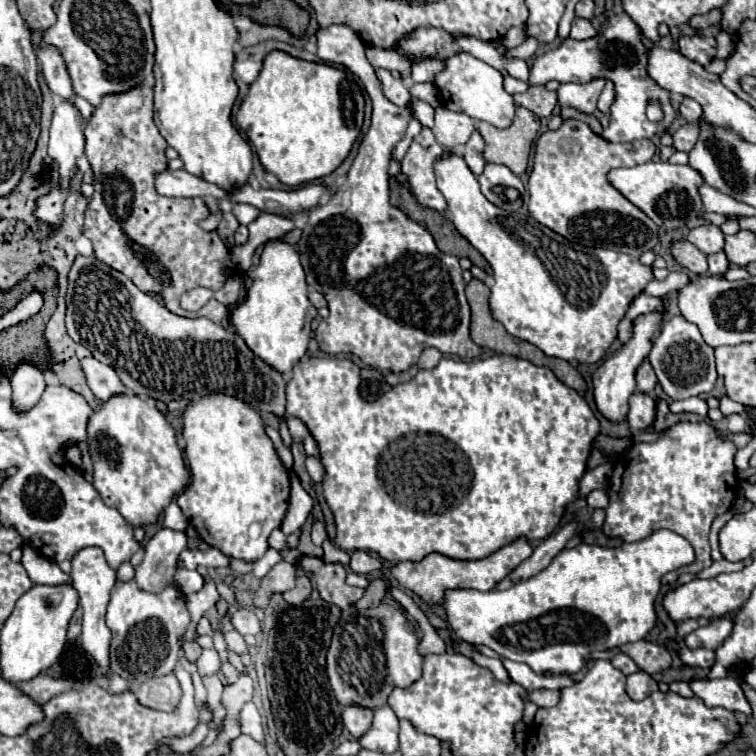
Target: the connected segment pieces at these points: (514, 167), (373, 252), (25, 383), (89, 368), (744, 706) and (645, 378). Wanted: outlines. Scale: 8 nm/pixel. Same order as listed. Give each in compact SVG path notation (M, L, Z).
M518 106L514 122L500 130L488 122L478 122L476 130L486 142L484 158L492 164L504 164L514 174L522 174L528 166L528 156L534 138L540 130L540 120L534 112Z
M332 24L316 32L318 56L326 64L338 64L354 72L362 82L372 100L372 124L360 142L358 156L348 170L346 182L328 194L320 206L310 212L310 220L302 230L298 242L298 254L306 272L306 282L312 290L322 292L328 300L330 316L316 328L316 340L320 350L326 354L354 354L364 364L376 370L402 372L414 366L426 348L436 348L442 354L460 358L478 358L482 348L470 340L470 306L464 296L462 268L456 256L442 254L426 228L420 228L414 220L408 220L404 212L392 208L388 200L388 164L392 150L404 138L406 128L412 120L412 108L394 106L384 94L382 84L376 78L372 64L366 60L364 42L344 24Z
M16 368L16 372L10 378L12 384L12 408L20 414L34 408L46 388L44 374L38 368Z
M84 358L82 368L86 372L86 380L88 380L90 390L94 392L94 396L100 402L106 402L118 394L126 394L126 388L122 386L114 368L108 368L106 364L98 362L96 358Z
M734 676L718 680L696 680L690 682L690 688L706 706L722 706L730 712L738 712L748 718L752 716L752 708L746 700L746 694Z
M648 360L638 368L636 382L638 382L638 392L654 396L654 386L656 386L658 380L656 380L656 374L654 374L654 370L652 370L652 366L650 366Z

